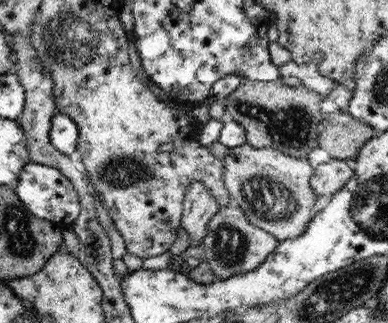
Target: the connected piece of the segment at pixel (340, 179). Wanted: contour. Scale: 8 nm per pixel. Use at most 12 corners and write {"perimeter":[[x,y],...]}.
{"perimeter":[[345,159],[320,164],[310,178],[316,198],[332,197],[352,177]]}

